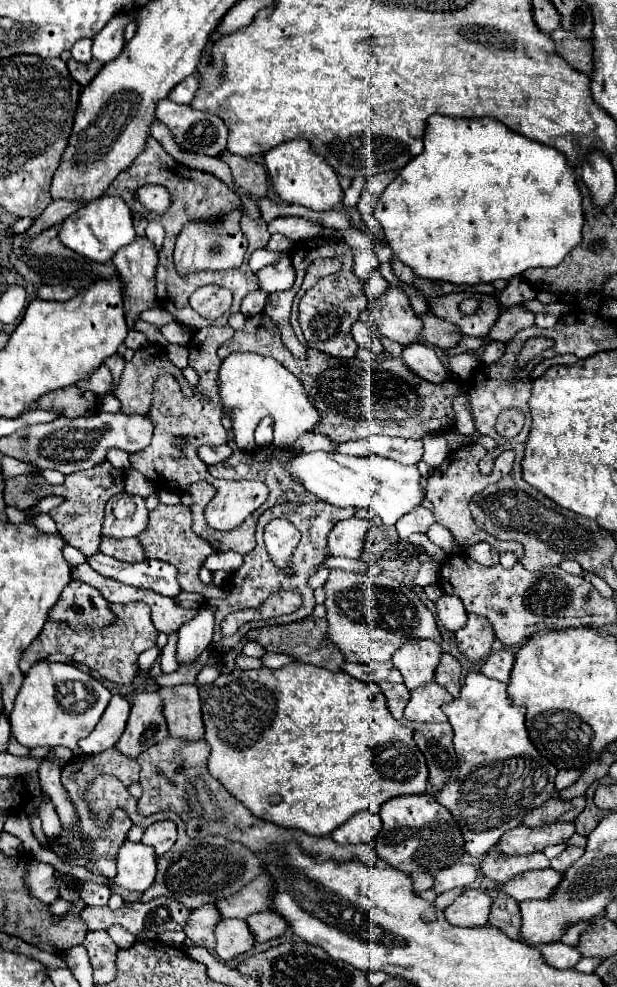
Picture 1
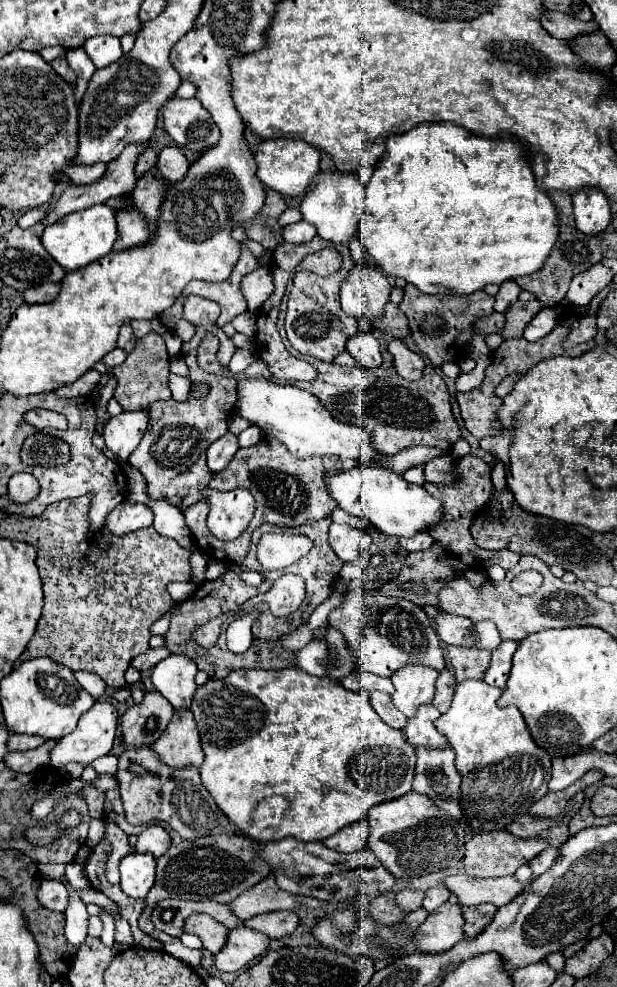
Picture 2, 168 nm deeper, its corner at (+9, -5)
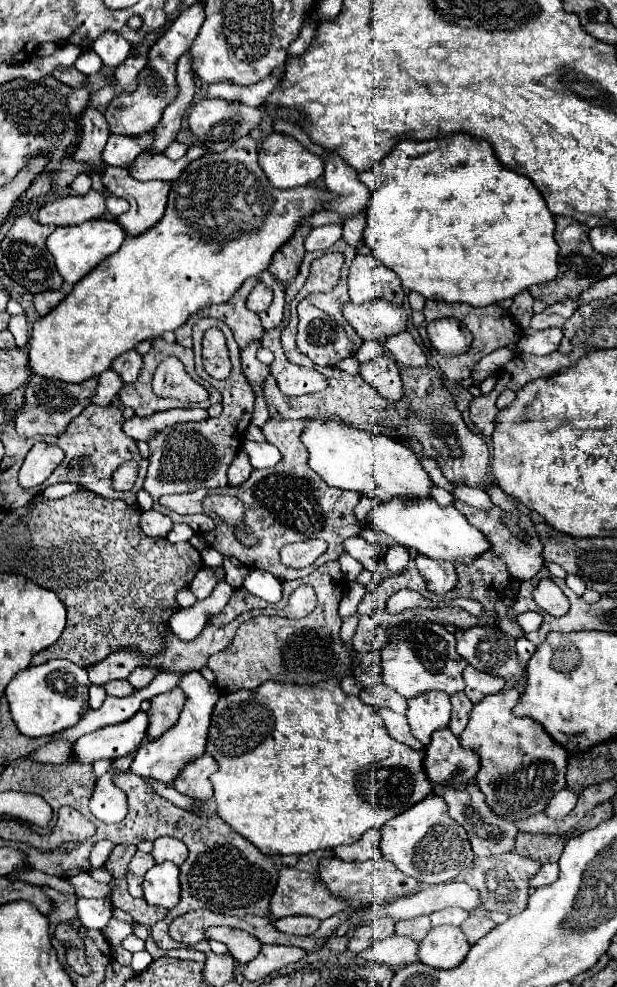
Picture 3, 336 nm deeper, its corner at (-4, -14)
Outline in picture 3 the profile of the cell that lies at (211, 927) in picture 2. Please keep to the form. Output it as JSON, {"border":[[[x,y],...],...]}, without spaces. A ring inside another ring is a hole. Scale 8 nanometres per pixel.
{"border":[[[211,926],[205,928],[205,936],[211,940],[219,940],[227,946],[229,954],[239,962],[239,964],[247,964],[249,960],[253,960],[259,954],[261,942],[257,938],[253,938],[251,934],[243,932],[243,930],[235,930],[235,928],[227,928],[227,926]]]}

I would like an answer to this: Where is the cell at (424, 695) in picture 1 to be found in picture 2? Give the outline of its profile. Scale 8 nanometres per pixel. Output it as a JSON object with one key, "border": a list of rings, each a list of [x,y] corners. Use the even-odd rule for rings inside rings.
{"border":[[[422,705],[404,729],[404,737],[412,747],[426,747],[426,749],[444,749],[448,747],[448,739],[438,733],[434,721],[440,717],[434,705]]]}

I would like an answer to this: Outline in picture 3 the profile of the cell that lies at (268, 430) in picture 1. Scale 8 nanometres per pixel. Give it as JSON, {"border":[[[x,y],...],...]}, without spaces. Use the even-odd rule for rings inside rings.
{"border":[[[243,442],[243,450],[249,454],[253,468],[271,468],[281,460],[279,450],[269,442]]]}

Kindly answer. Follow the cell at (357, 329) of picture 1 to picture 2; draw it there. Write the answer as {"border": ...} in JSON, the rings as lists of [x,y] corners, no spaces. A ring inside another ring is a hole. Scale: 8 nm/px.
{"border":[[[356,333],[348,339],[346,349],[352,353],[352,357],[358,361],[360,367],[374,369],[382,363],[380,345],[378,339],[372,333]]]}

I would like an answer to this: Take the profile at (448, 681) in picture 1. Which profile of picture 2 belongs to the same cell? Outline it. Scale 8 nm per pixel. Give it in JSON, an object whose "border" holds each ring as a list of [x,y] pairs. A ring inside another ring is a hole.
{"border":[[[444,669],[436,681],[436,695],[434,695],[434,701],[432,705],[440,711],[440,713],[446,713],[448,707],[450,707],[450,701],[454,697],[454,687],[456,687],[456,679],[452,677],[452,671],[450,669]]]}

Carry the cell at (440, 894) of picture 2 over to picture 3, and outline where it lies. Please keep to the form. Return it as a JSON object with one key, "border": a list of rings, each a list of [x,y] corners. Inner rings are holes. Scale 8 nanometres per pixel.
{"border":[[[445,908],[445,910],[439,910],[437,914],[431,914],[433,926],[441,926],[441,924],[459,926],[465,918],[469,918],[469,912],[465,912],[461,908]]]}

